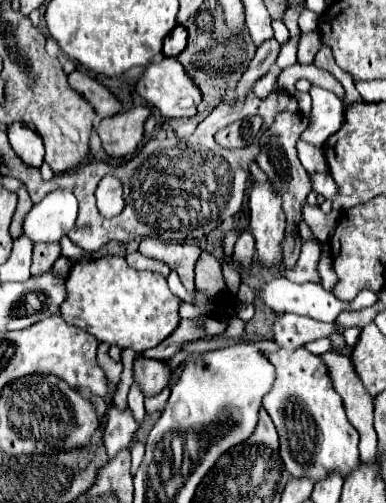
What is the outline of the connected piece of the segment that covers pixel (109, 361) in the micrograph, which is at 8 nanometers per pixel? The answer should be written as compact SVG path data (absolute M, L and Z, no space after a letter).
M100 343L100 345L98 345L98 355L96 355L96 359L98 359L100 367L104 369L110 388L113 389L114 387L116 387L116 384L118 384L118 381L120 381L122 363L114 361L114 359L112 359L112 357L108 355L108 349L110 349L108 345Z

